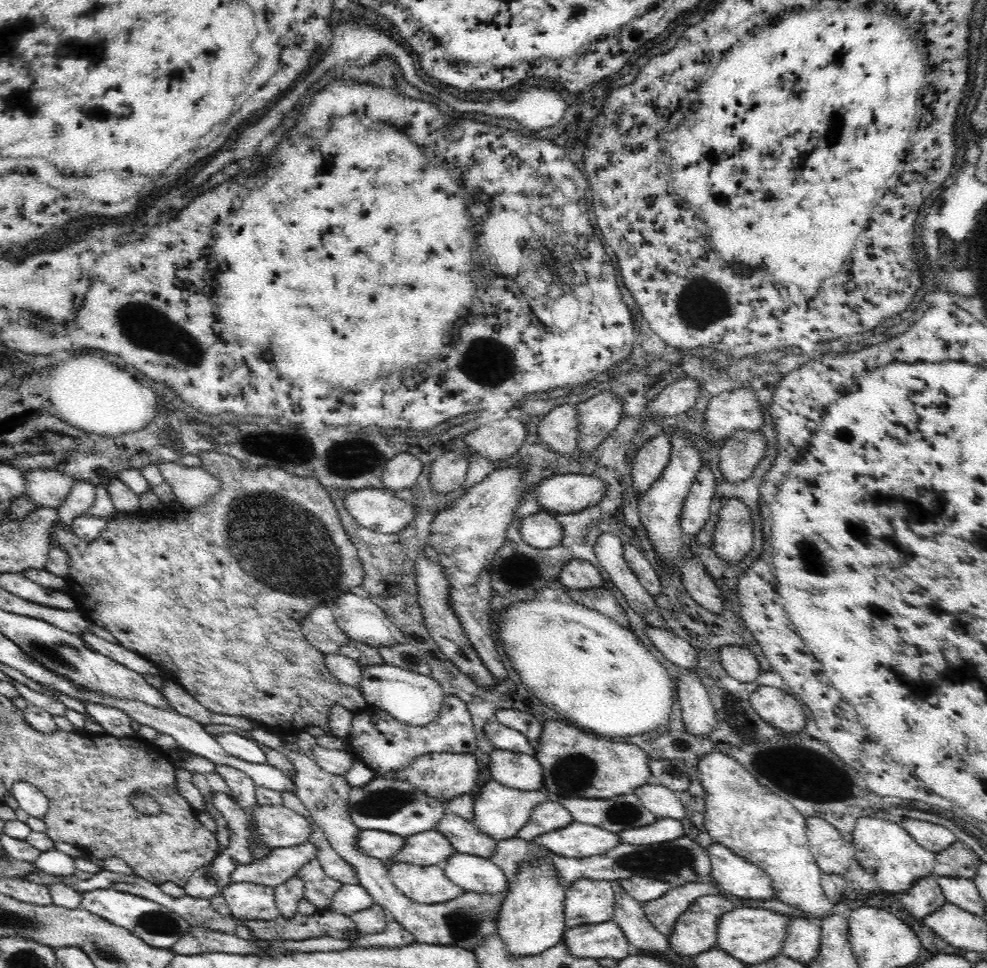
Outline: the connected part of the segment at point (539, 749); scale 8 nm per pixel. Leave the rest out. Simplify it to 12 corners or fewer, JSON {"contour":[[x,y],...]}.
{"contour":[[543,722],[536,754],[555,796],[632,794],[652,776],[638,745]]}

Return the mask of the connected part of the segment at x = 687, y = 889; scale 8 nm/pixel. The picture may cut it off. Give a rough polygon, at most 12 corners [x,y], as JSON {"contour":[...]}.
{"contour":[[711,883],[671,887],[642,908],[669,938],[676,921],[699,896],[720,895]]}

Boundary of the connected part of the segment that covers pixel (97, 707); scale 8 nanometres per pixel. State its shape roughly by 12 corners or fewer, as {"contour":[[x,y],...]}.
{"contour":[[82,700],[112,736],[136,736],[134,720],[119,708]]}

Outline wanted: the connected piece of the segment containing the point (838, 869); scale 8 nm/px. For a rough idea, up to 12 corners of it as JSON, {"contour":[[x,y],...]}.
{"contour":[[806,817],[809,849],[820,870],[843,875],[853,843],[822,818]]}

